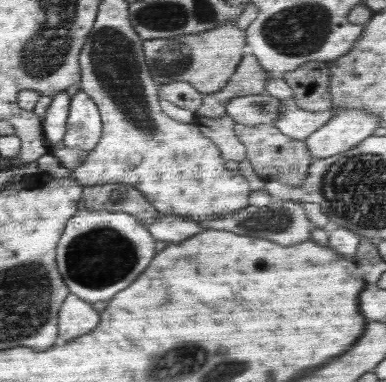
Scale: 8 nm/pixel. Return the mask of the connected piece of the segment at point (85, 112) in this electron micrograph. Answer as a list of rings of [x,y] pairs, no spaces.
[[[81,89],[70,98],[66,124],[68,128],[60,142],[61,146],[91,151],[100,140],[103,122],[98,108],[90,96]]]

